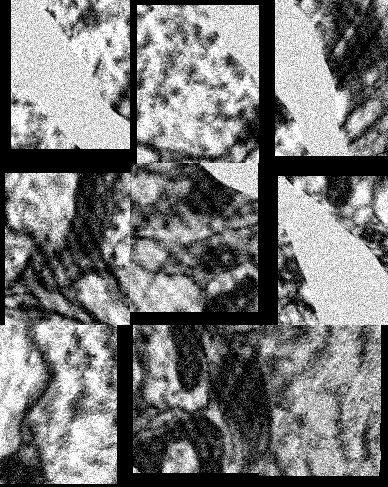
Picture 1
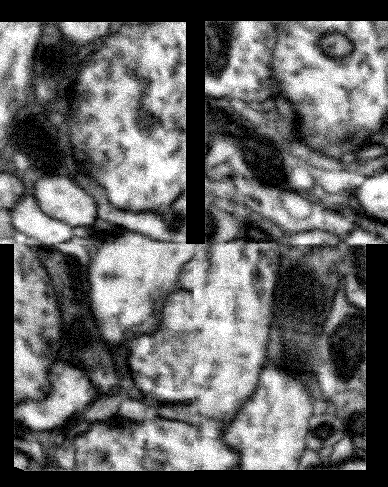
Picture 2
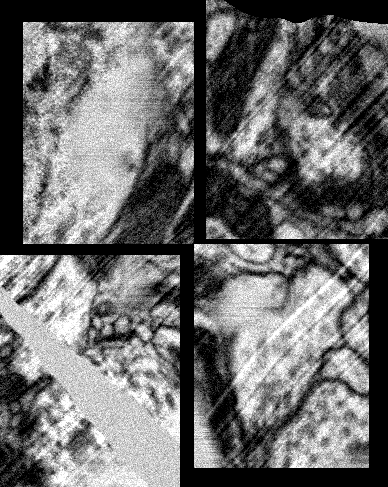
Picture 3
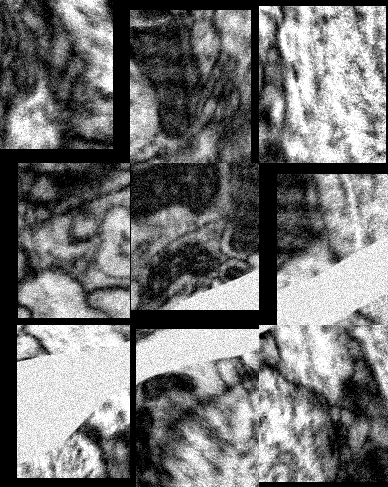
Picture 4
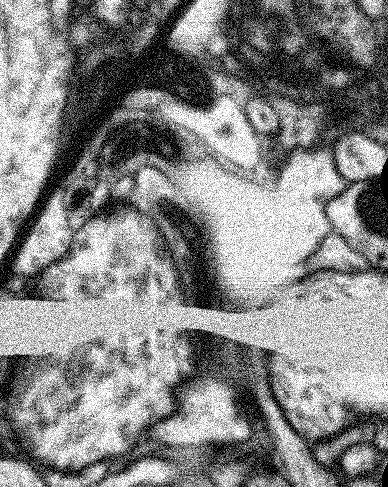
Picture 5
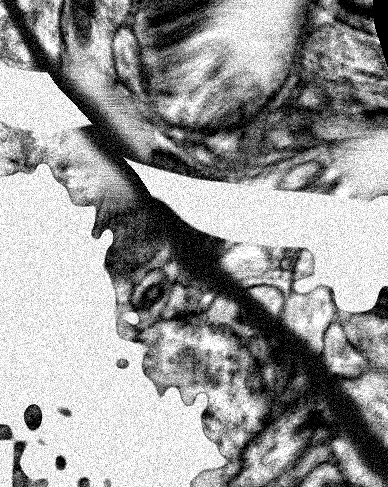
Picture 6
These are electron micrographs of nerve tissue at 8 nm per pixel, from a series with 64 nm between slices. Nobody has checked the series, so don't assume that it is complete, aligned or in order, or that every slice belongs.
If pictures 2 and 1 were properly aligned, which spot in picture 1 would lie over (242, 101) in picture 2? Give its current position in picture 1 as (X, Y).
(161, 408)

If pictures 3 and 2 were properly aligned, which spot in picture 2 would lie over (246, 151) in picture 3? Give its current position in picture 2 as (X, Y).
(247, 89)

